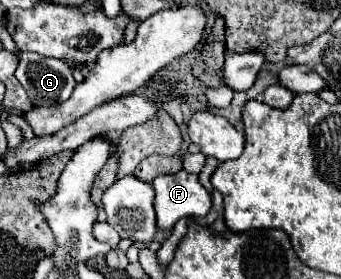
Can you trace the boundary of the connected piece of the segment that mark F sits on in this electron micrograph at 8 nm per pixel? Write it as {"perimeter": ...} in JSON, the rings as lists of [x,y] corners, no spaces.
{"perimeter":[[[179,170],[177,174],[157,176],[153,188],[157,226],[161,230],[171,230],[179,218],[211,210],[211,194],[201,186],[197,174]]]}

